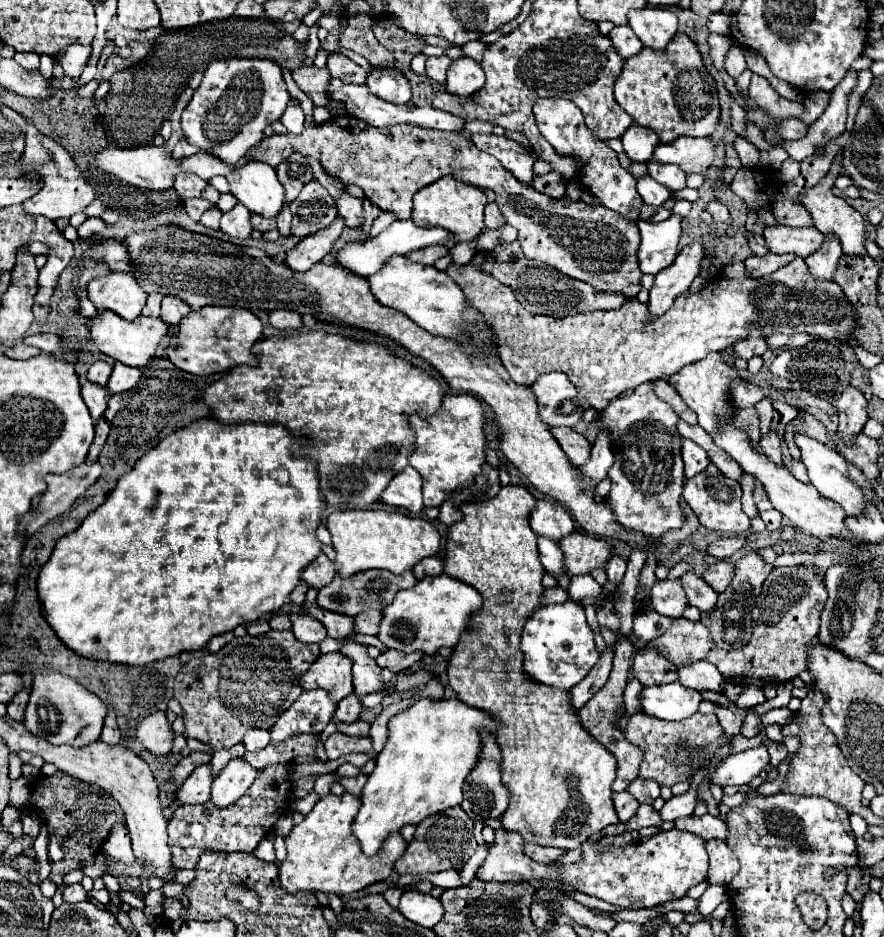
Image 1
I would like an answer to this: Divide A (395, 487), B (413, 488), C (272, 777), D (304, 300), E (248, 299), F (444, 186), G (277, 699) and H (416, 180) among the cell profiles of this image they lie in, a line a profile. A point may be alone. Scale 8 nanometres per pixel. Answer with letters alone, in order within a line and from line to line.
A B
C
D E
F
G
H

